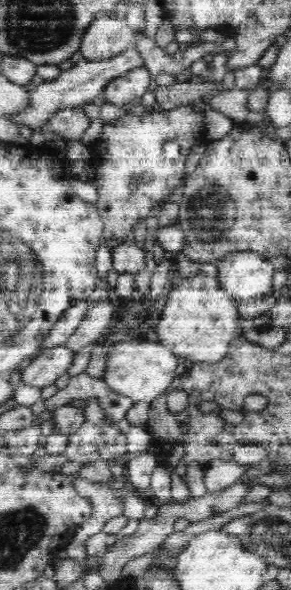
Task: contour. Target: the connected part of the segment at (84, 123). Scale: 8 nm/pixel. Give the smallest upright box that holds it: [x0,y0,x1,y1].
[46,105,91,141]

